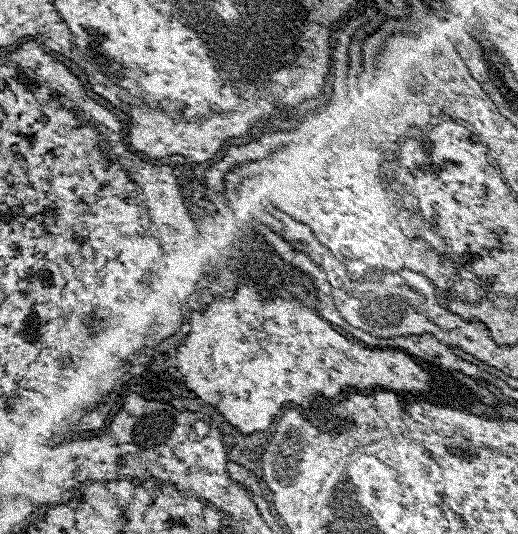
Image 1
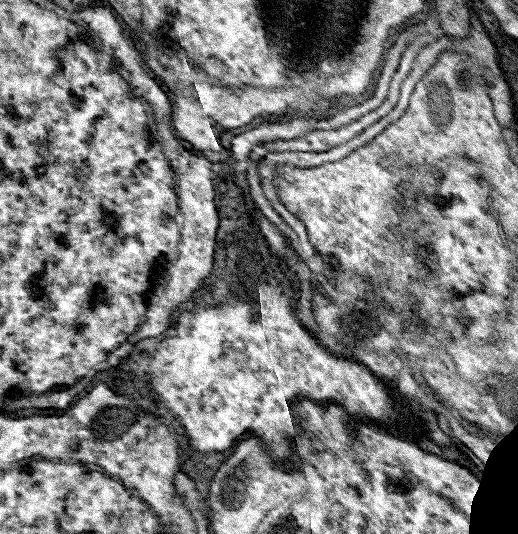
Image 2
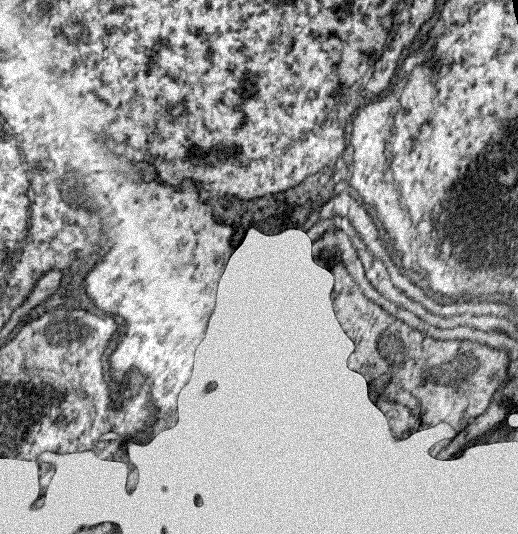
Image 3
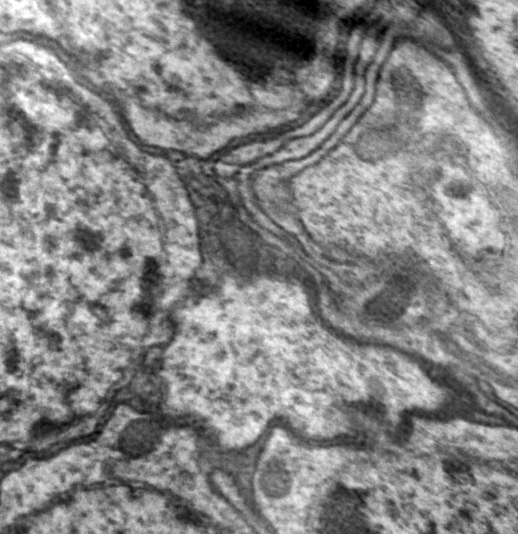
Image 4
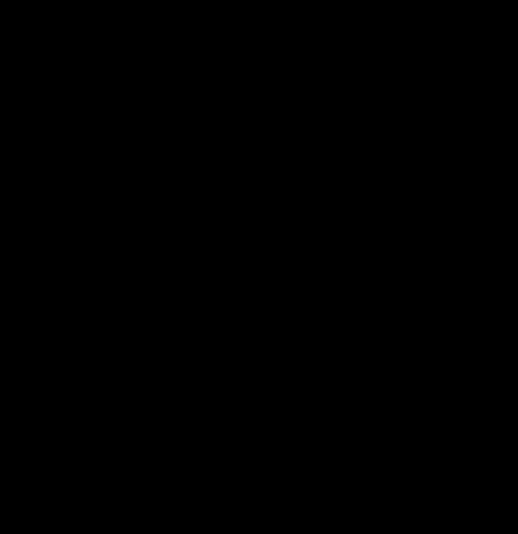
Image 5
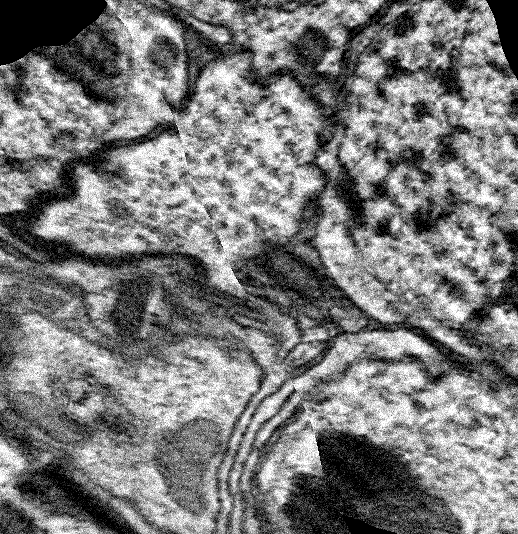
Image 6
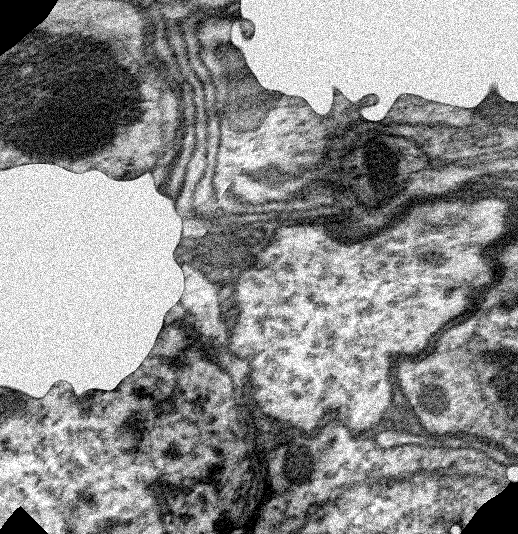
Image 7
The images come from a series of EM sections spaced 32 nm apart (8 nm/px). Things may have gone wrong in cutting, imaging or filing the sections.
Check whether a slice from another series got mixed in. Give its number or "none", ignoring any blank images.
none

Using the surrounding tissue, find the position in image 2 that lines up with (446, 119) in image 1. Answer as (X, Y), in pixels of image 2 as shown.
(462, 155)

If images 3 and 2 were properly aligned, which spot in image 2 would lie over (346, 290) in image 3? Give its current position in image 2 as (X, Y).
(323, 176)

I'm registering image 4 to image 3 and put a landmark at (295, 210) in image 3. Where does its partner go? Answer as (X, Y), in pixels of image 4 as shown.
(221, 216)

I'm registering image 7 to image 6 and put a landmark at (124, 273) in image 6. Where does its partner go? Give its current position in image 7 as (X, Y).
(402, 201)

